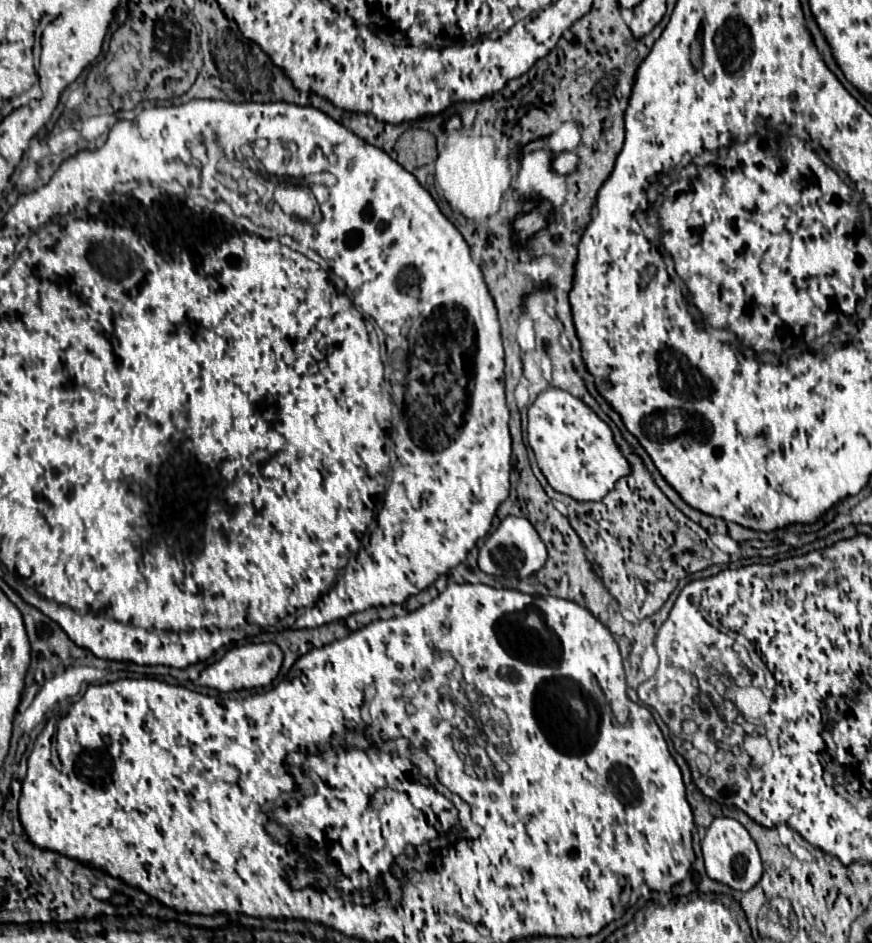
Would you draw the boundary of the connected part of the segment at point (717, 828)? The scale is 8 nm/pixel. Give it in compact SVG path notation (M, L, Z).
M716 818L712 822L702 840L702 854L708 876L716 882L728 884L734 890L750 890L752 886L758 884L762 876L762 862L758 848L750 838L750 834L746 832L746 828L734 818Z

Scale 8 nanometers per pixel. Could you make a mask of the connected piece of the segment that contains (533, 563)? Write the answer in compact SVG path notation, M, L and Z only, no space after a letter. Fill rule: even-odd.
M506 516L500 526L488 536L488 540L484 542L484 546L480 548L478 554L478 566L482 572L492 574L492 576L504 576L504 578L526 578L534 572L538 572L544 562L546 562L546 546L540 540L538 532L534 530L534 526L526 520L526 518L518 518L518 516Z

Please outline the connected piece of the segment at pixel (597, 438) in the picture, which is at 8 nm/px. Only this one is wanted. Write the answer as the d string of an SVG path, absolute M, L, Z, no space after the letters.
M544 390L534 404L528 408L528 444L536 454L538 466L546 476L548 484L578 502L598 502L602 500L616 484L618 478L630 472L626 458L620 454L618 446L614 444L612 430L606 422L602 422L580 398L566 394L564 390Z

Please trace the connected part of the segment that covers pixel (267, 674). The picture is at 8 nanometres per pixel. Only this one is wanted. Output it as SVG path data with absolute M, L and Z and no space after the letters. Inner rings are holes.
M268 642L268 644L244 644L244 646L230 648L220 660L206 666L200 672L198 684L208 686L208 688L216 688L220 692L260 688L260 686L268 686L278 676L280 666L282 666L282 652L276 644L272 644L272 642Z

